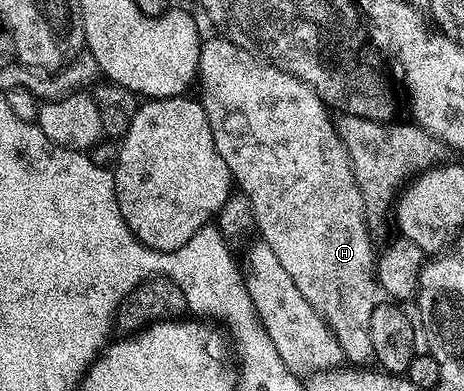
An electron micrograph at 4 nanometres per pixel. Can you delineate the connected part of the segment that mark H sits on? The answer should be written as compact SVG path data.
M224 37L216 38L206 38L202 42L197 71L199 87L201 85L199 102L213 130L215 149L219 153L219 157L223 157L232 182L236 186L238 183L241 186L238 188L248 195L253 206L253 222L256 230L258 232L261 230L260 238L271 249L271 253L275 253L275 257L279 257L279 265L283 265L283 269L287 269L287 274L291 277L291 281L295 281L299 293L303 293L303 297L307 297L309 304L321 314L322 319L331 328L333 336L339 341L339 345L343 349L345 359L353 365L368 364L365 362L370 362L373 359L371 313L377 308L379 302L375 251L373 255L373 243L369 240L371 232L369 224L365 222L363 197L359 193L359 185L353 176L353 166L349 163L349 154L337 132L334 116L327 110L325 102L303 81L299 81L299 77L295 77L286 71L280 71L278 67L272 67L265 60L254 57L250 51L245 51L239 45L235 45L230 39Z

